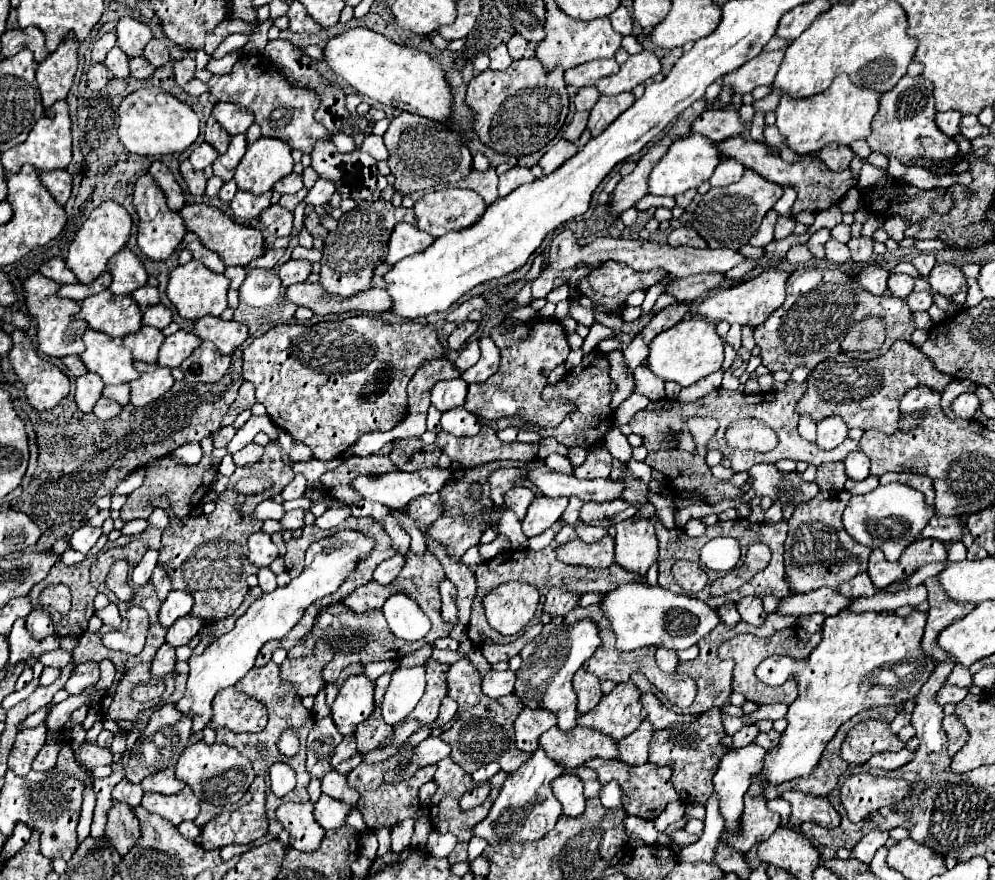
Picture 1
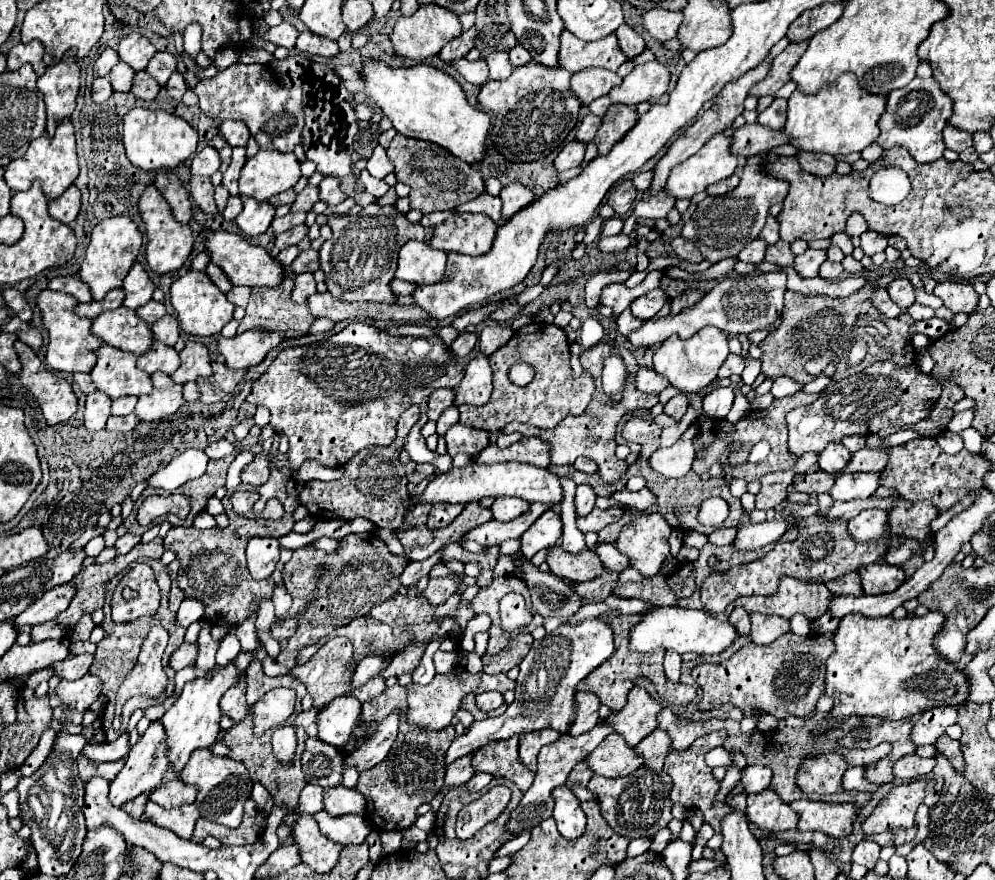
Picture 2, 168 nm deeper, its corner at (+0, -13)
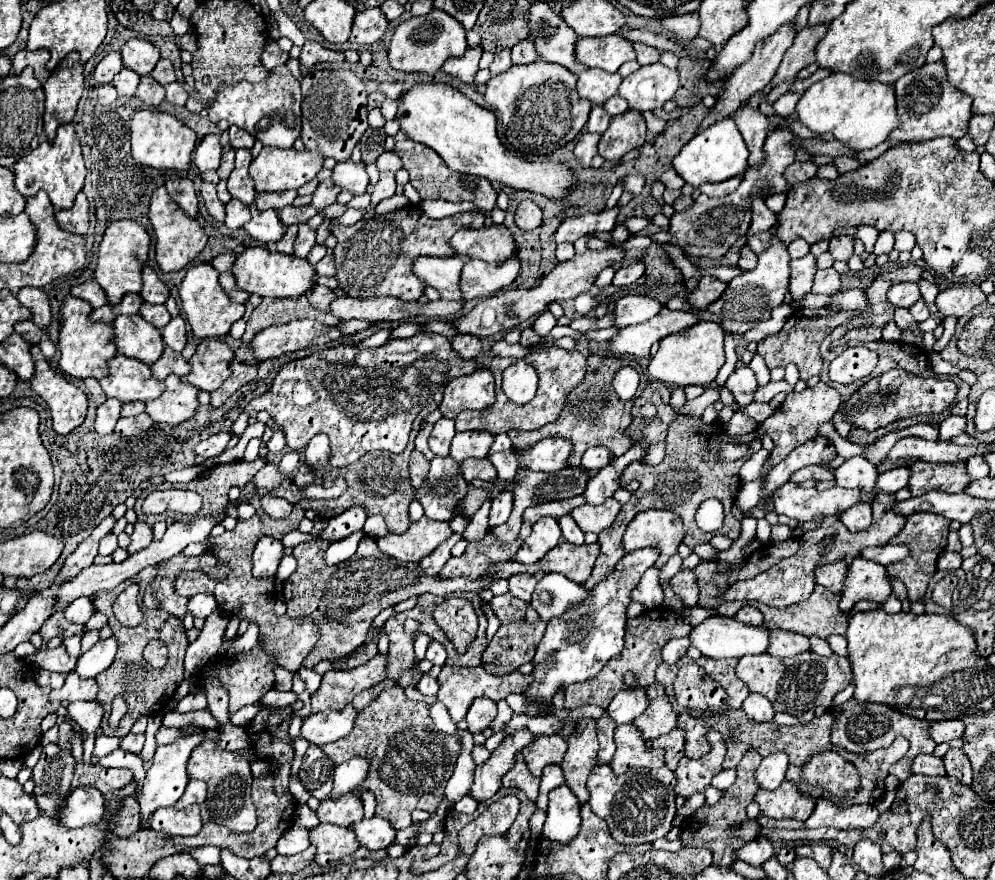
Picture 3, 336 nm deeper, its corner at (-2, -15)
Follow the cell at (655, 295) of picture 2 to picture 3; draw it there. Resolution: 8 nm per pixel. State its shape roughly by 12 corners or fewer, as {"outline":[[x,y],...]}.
{"outline":[[622,296],[614,326],[624,328],[656,316],[662,306],[650,296]]}

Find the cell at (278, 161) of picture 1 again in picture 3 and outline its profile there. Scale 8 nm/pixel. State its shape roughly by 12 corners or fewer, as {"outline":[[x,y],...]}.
{"outline":[[262,148],[250,164],[256,192],[298,190],[320,152]]}

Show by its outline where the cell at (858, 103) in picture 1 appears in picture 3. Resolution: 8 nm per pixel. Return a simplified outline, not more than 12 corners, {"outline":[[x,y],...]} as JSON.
{"outline":[[844,72],[812,84],[796,114],[868,150],[900,124],[892,84]]}

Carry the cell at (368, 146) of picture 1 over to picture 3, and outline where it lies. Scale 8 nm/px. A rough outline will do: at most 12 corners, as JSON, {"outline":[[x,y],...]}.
{"outline":[[384,152],[376,166],[380,172],[398,172],[402,160],[396,152]]}

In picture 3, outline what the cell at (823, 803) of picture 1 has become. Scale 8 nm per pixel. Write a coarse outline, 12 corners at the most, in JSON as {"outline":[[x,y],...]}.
{"outline":[[820,798],[806,828],[870,828],[874,804],[838,806]]}

